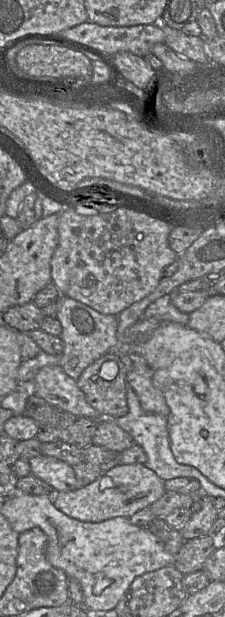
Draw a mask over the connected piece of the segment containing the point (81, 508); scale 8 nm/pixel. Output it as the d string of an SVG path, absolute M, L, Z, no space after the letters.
M144 464L117 465L85 487L55 492L52 499L54 506L61 512L83 522L130 518L139 510L150 507L166 493L164 482Z

